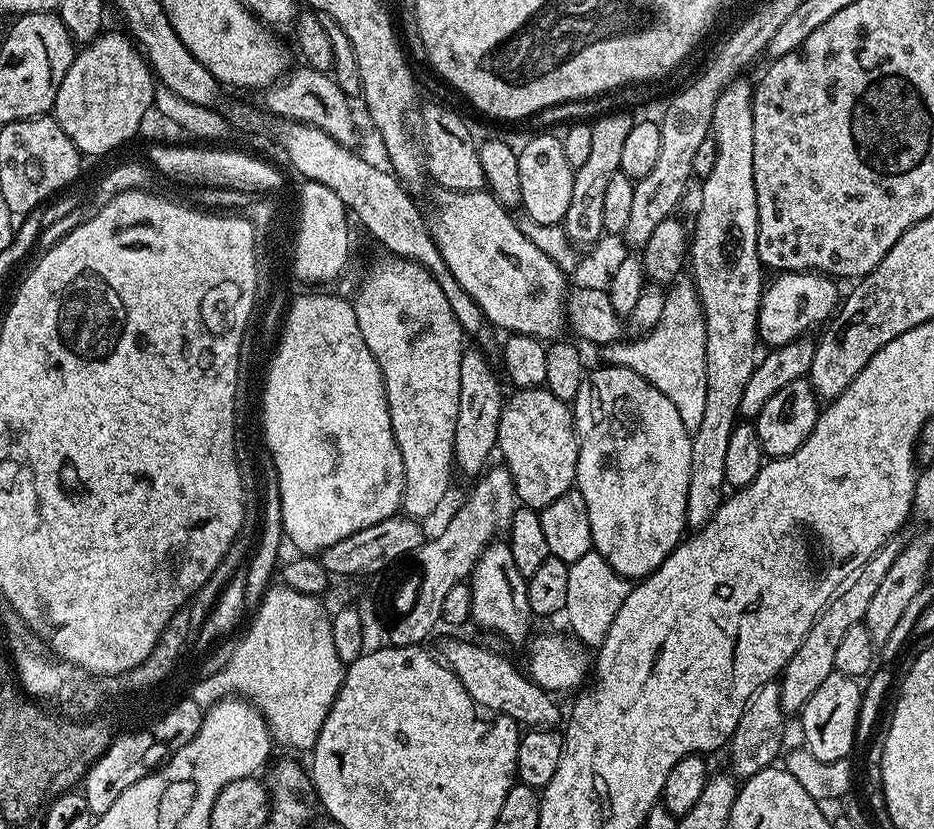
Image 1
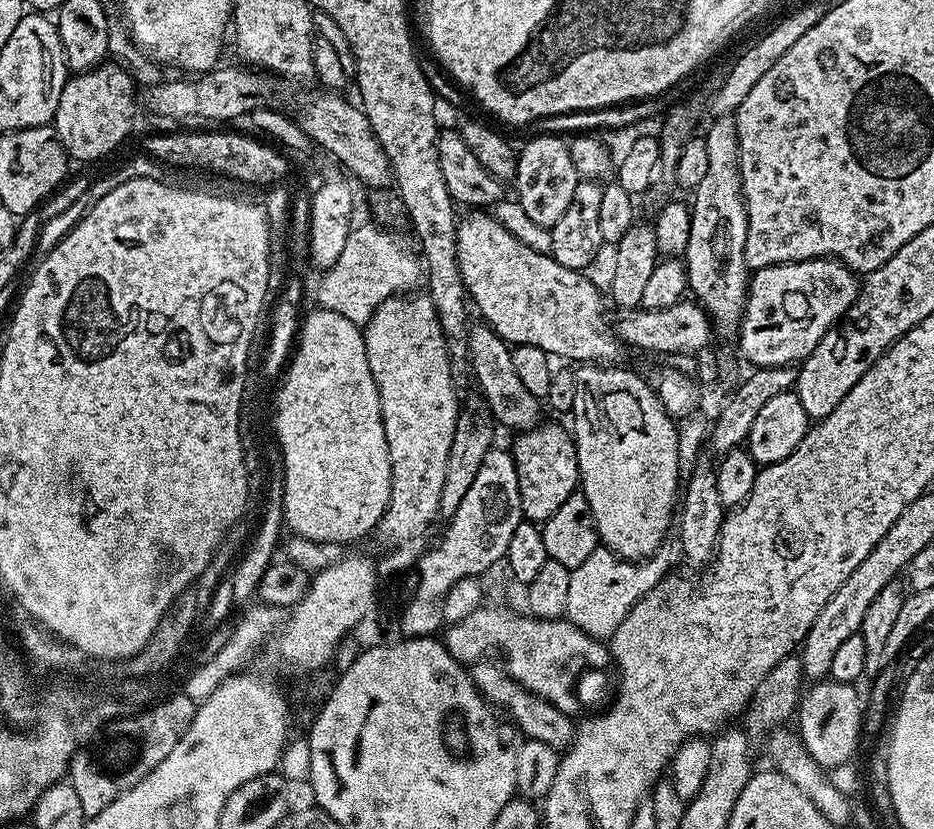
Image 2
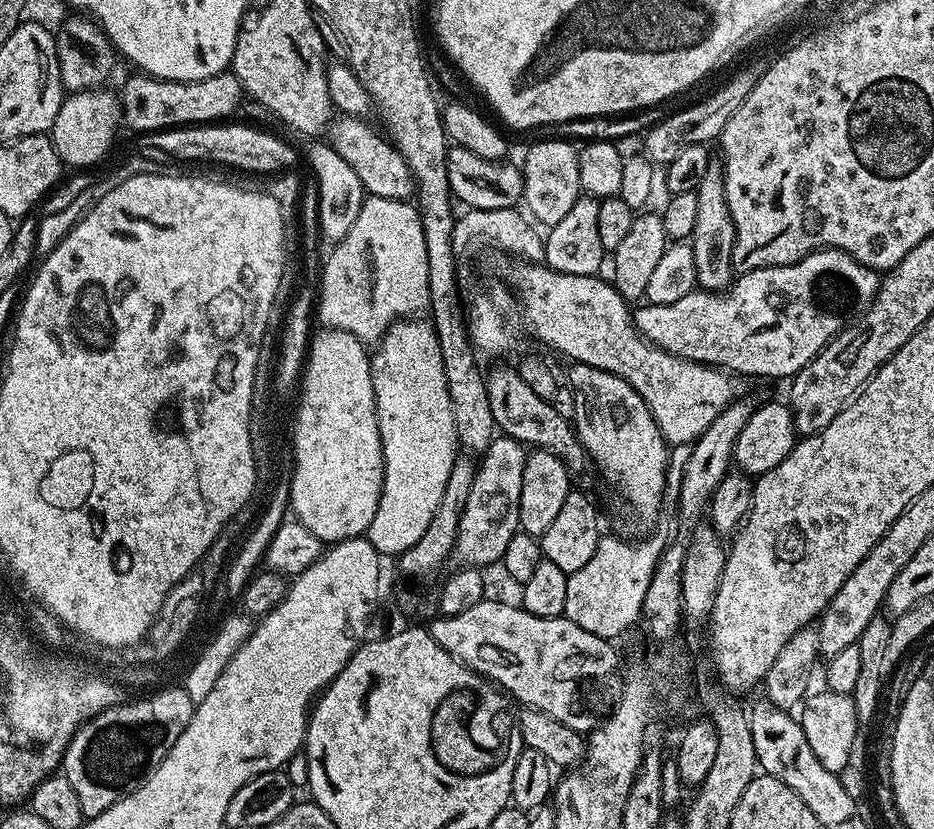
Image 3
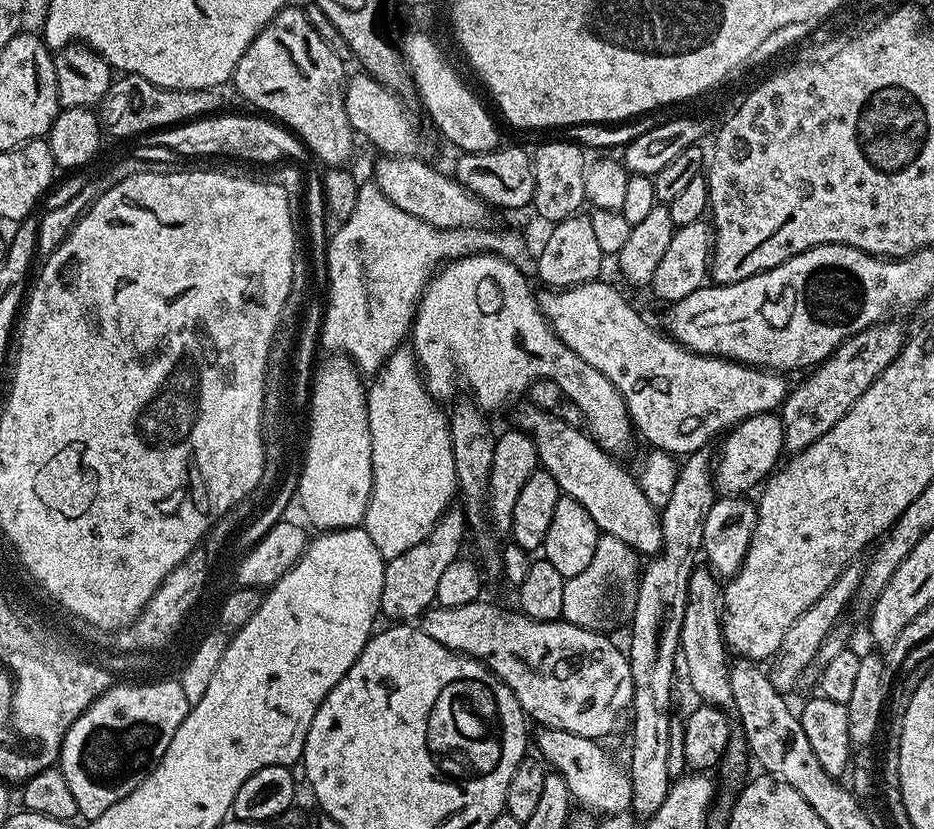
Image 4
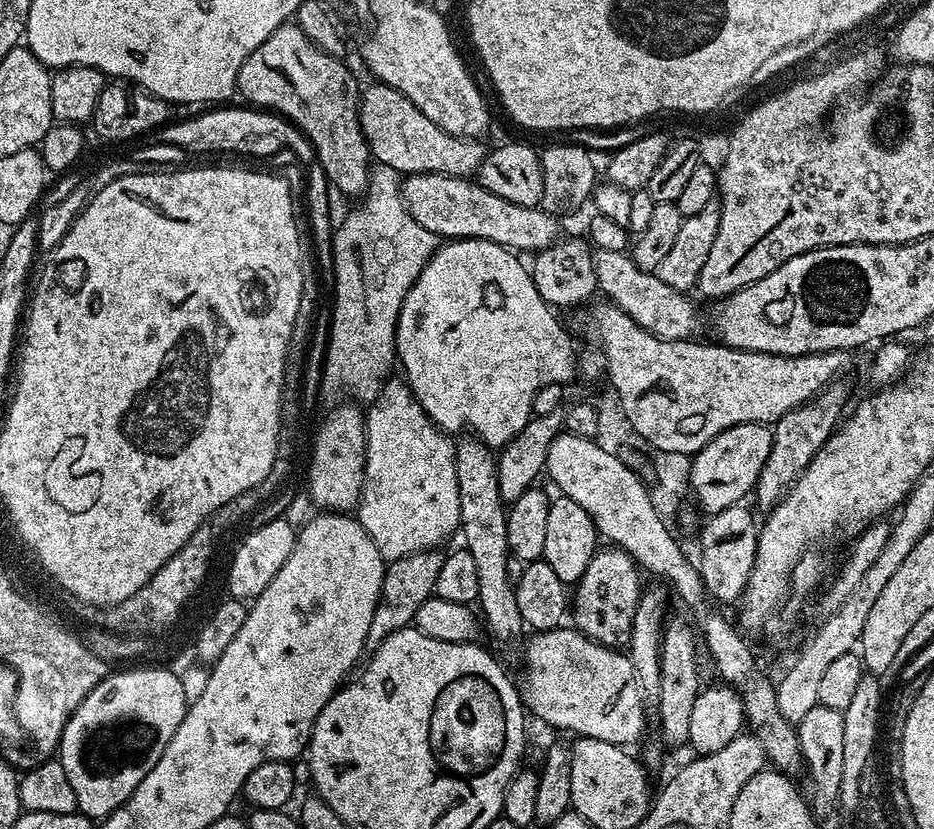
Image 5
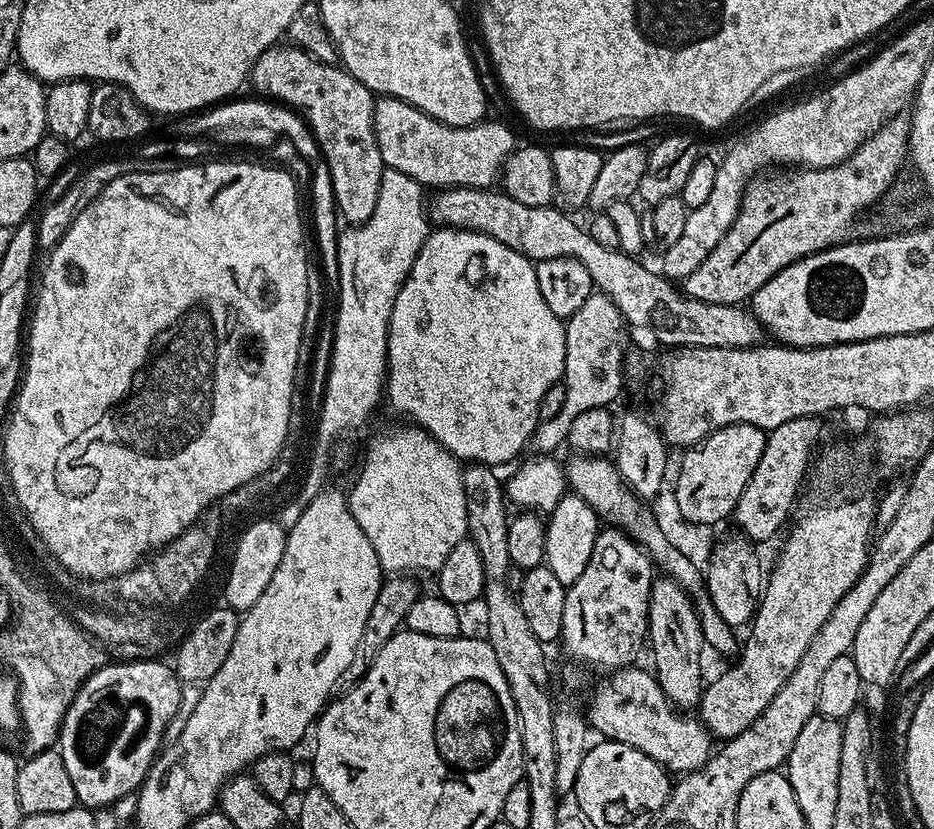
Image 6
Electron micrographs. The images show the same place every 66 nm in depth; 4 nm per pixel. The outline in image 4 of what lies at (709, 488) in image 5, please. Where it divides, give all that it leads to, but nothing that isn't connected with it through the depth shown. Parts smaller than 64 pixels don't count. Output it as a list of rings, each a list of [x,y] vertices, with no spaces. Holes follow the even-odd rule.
[[[763,412],[741,420],[723,440],[724,445],[721,446],[720,452],[718,448],[718,455],[714,460],[714,484],[721,493],[748,494],[755,484],[756,487],[763,485],[781,463],[780,456],[782,457],[784,452],[784,427],[776,412]]]

